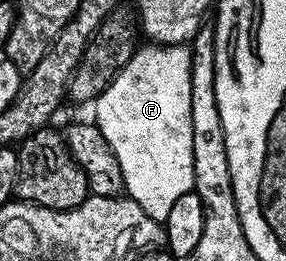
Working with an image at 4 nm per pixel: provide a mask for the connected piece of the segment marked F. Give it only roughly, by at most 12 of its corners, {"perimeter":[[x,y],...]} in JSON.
{"perimeter":[[148,43],[96,98],[123,192],[193,192],[187,44]]}

